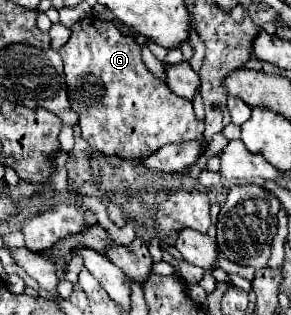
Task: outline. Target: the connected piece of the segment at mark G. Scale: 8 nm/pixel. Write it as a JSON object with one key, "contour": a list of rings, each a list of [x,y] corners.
{"contour":[[[85,18],[73,24],[71,38],[59,50],[65,62],[65,80],[71,108],[79,114],[79,128],[83,138],[91,144],[91,148],[103,154],[115,154],[121,158],[141,158],[147,156],[169,142],[185,142],[197,140],[203,136],[203,120],[199,120],[193,112],[193,104],[187,98],[179,98],[173,94],[165,82],[153,76],[143,60],[141,46],[133,36],[121,34],[113,22],[105,22],[99,18]]]}

